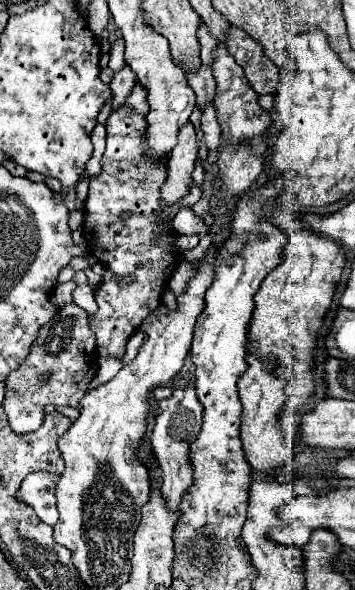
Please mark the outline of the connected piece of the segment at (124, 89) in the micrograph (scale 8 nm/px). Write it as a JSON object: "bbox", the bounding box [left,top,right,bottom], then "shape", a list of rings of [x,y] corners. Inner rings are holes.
{"bbox":[109,68,135,110],"shape":[[[123,68],[121,72],[115,72],[113,76],[113,82],[109,84],[109,88],[113,90],[113,100],[111,100],[111,108],[117,110],[119,106],[125,104],[125,100],[129,98],[129,92],[133,90],[135,86],[135,74],[131,72],[131,68]]]}

